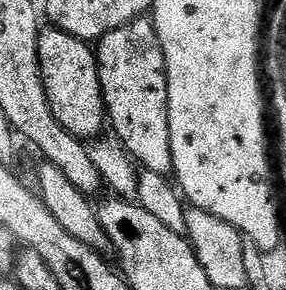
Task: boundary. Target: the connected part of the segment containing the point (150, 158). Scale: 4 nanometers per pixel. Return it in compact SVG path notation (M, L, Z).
M139 18L104 34L97 41L96 55L109 127L114 127L122 148L145 171L169 177L174 163L168 130L168 78L164 50L153 23Z

